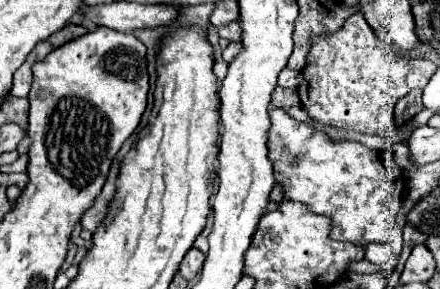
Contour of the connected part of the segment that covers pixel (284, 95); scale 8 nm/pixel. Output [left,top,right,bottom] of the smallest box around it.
[272,88,300,108]

